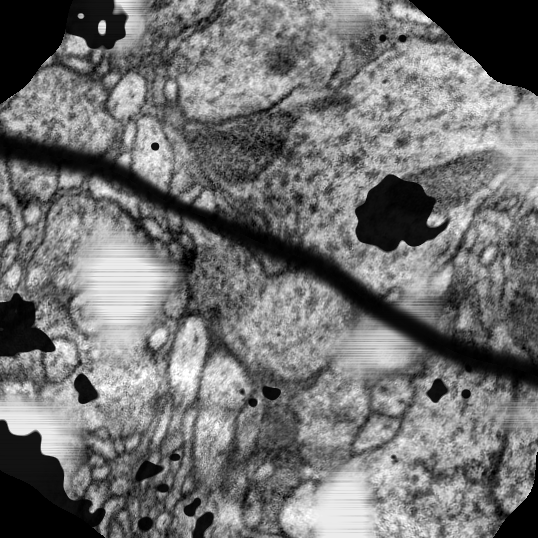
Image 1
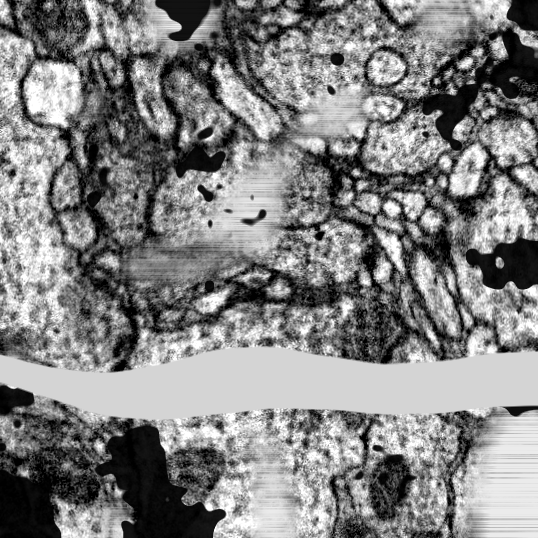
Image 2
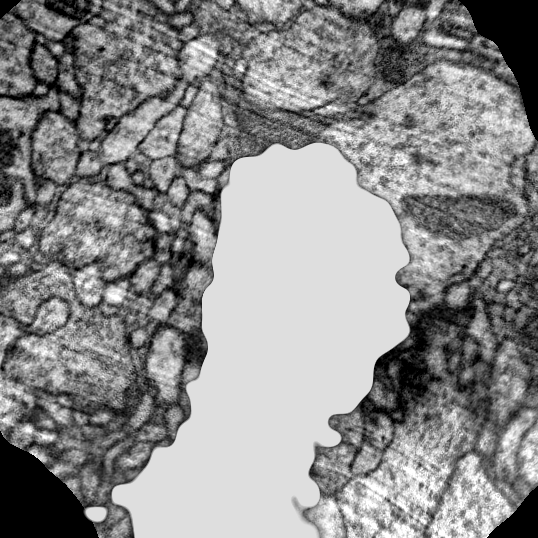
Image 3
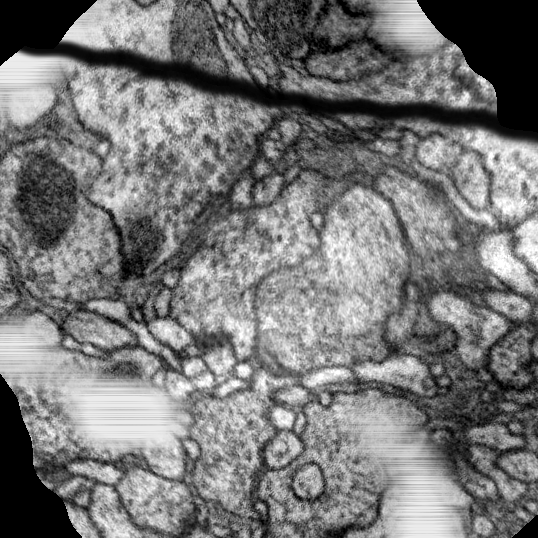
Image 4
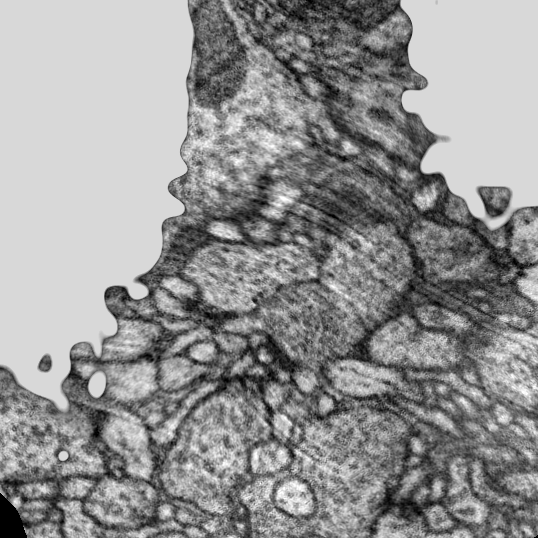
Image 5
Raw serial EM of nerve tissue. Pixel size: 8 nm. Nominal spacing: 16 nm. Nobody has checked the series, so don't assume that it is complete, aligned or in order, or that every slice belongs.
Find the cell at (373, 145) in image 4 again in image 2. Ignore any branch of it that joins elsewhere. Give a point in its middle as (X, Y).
(109, 260)

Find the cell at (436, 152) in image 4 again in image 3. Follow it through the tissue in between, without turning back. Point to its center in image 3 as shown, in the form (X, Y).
(379, 428)

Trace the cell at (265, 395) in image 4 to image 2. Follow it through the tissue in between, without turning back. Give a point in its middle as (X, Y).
(414, 142)

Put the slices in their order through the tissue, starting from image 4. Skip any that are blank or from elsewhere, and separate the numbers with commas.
4, 2, 5, 1, 3

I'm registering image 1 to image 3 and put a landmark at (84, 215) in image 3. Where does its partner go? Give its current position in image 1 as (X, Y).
(74, 231)

